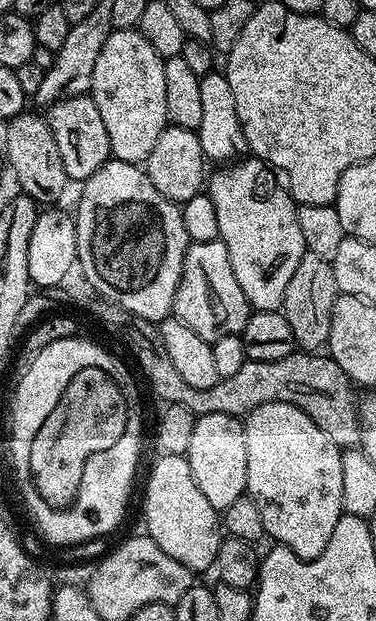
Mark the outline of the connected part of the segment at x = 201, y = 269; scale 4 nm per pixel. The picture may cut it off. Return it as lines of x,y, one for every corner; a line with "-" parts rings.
221,240
191,243
185,253
181,281
177,285
174,318
180,319
193,333
205,337
207,343
216,343
221,337
242,335
253,308
247,302
237,277
233,274
233,265
229,262
229,249

